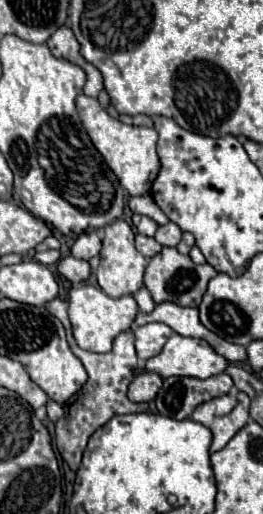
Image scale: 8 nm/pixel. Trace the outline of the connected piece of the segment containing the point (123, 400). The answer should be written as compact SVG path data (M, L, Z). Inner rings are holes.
M54 298L52 302L46 304L48 312L52 316L56 316L68 334L68 344L74 352L76 358L80 358L80 362L84 364L86 372L88 372L88 382L84 384L82 392L74 398L74 402L70 402L66 406L66 416L62 416L56 422L56 446L58 452L62 456L62 460L70 466L70 470L78 470L80 460L82 460L82 452L88 444L88 438L92 436L92 432L100 426L104 426L112 416L116 414L134 414L134 412L146 412L148 404L134 404L128 400L126 396L126 388L130 384L130 380L134 378L134 370L138 366L138 356L136 356L136 348L134 348L134 334L132 332L122 332L116 340L114 340L114 348L106 354L96 354L96 352L86 352L82 350L70 330L70 322L68 322L68 304L62 298Z

